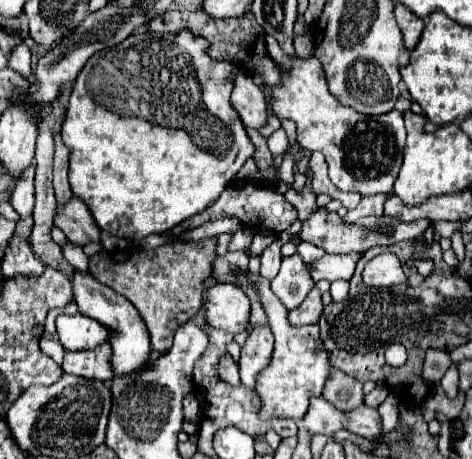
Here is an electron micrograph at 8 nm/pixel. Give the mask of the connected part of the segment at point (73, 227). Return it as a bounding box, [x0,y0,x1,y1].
[53,196,99,246]

